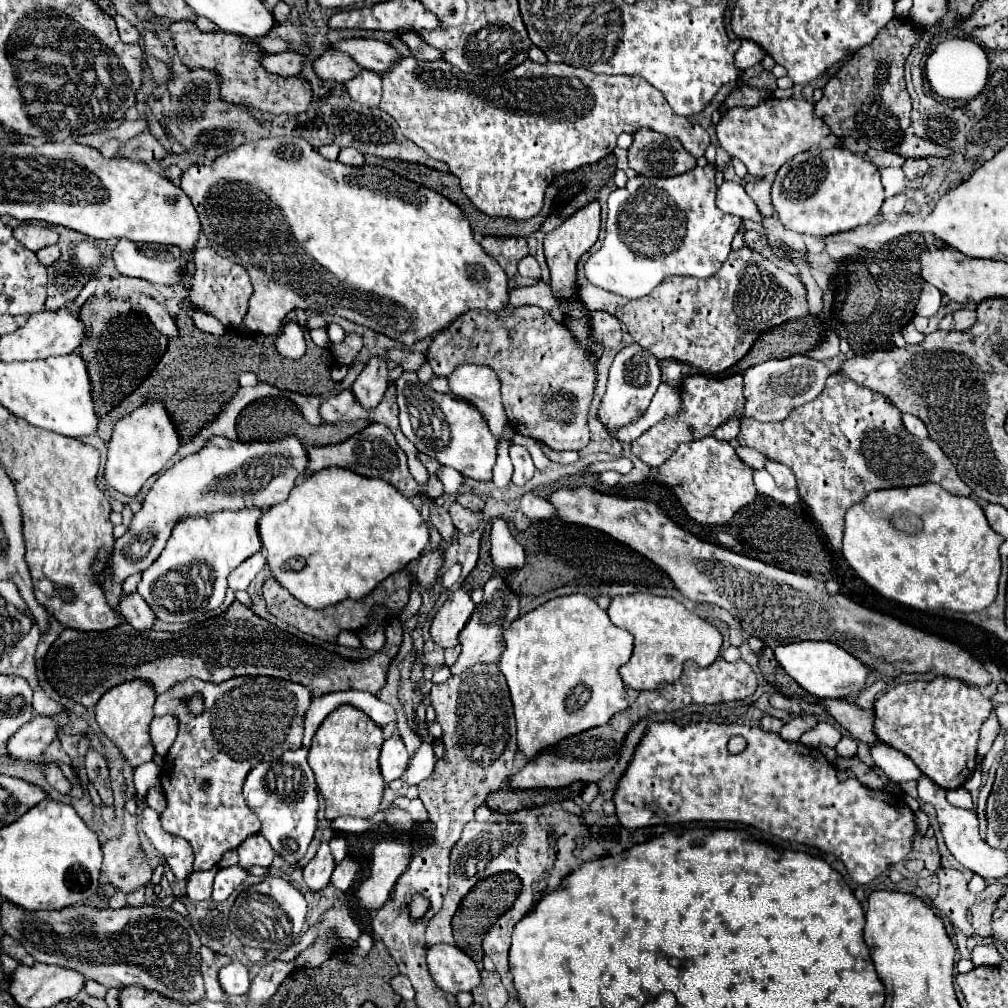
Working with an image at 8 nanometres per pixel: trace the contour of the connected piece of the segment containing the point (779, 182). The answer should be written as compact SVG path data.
M829 148L803 152L789 160L785 168L779 168L771 200L777 218L787 230L827 238L869 224L879 214L885 194L875 164L845 148Z

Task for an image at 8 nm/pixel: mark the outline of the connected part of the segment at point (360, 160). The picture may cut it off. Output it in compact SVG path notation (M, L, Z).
M343 148L337 160L339 160L341 164L347 164L347 166L363 166L363 164L365 164L363 154L357 152L355 148Z

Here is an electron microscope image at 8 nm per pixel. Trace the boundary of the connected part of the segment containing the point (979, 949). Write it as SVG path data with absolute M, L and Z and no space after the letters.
M987 944L987 946L975 946L973 952L971 952L971 962L975 966L999 966L1001 954L991 944Z

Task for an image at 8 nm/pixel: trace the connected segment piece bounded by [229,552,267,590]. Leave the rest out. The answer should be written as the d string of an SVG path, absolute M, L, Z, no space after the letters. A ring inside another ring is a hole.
M261 552L255 553L245 560L237 570L233 570L229 574L229 588L247 590L247 586L253 582L253 578L265 568L266 562L266 557Z

